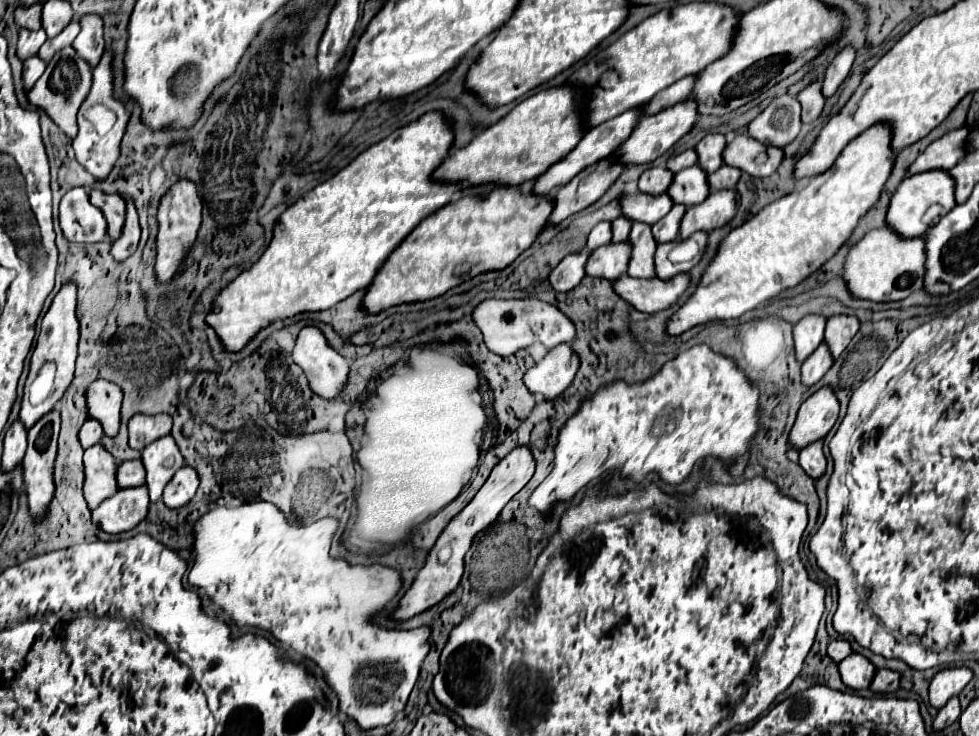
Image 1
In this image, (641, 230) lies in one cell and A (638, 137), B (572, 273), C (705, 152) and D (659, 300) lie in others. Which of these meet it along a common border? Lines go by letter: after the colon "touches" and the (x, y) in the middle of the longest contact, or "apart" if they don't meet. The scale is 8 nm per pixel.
A: apart
B: apart
C: apart
D: touches (639, 278)

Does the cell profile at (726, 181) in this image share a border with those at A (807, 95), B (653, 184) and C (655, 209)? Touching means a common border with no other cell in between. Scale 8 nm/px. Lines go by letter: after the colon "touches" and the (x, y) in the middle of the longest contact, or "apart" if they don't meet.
A: apart
B: apart
C: apart

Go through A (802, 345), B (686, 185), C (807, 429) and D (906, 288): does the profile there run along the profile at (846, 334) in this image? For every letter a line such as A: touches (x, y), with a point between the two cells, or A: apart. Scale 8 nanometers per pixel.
A: touches (824, 330)
B: apart
C: apart
D: apart

